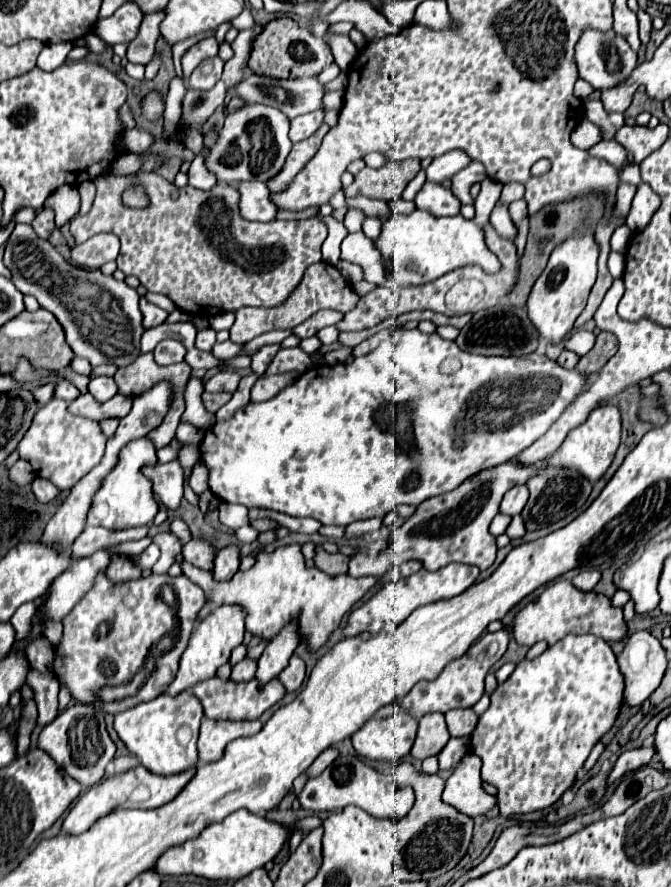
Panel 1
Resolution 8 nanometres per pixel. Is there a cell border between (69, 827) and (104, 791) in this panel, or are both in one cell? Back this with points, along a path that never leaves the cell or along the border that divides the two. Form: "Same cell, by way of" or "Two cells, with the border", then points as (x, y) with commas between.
Same cell, by way of (70, 821)

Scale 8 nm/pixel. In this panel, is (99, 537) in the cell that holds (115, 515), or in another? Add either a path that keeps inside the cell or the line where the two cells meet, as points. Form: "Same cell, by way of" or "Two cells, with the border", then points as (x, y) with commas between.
Two cells, with the border (87, 526), (105, 527), (112, 531), (131, 529), (134, 527), (149, 526)

